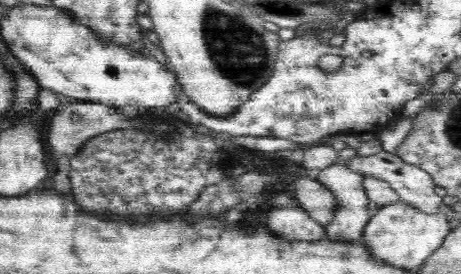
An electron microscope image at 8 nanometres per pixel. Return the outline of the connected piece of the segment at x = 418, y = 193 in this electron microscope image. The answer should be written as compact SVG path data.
M382 151L379 154L373 154L373 156L359 157L356 155L346 161L340 161L346 162L346 165L351 170L356 170L364 177L374 176L375 178L380 178L388 182L388 185L397 191L401 201L417 207L417 209L421 209L425 213L436 213L440 211L440 207L443 204L442 197L435 193L436 184L434 183L433 177L422 168L402 161L396 154Z

